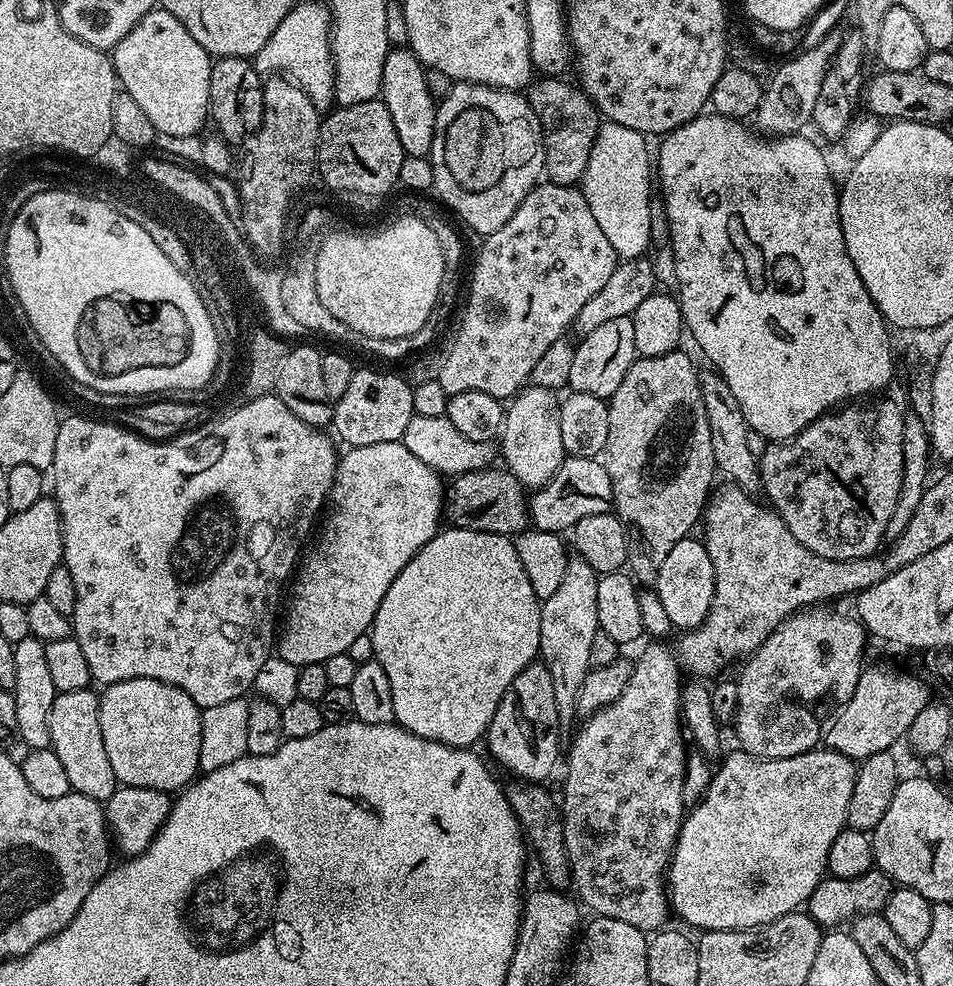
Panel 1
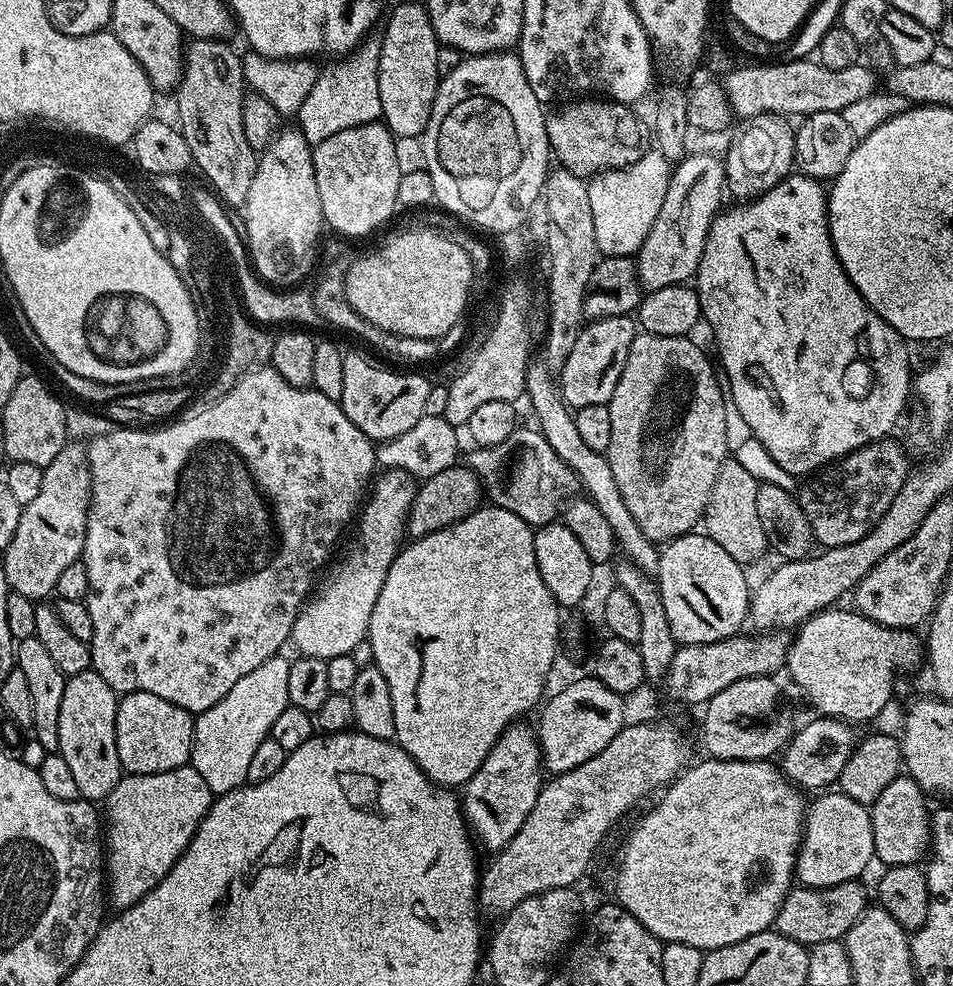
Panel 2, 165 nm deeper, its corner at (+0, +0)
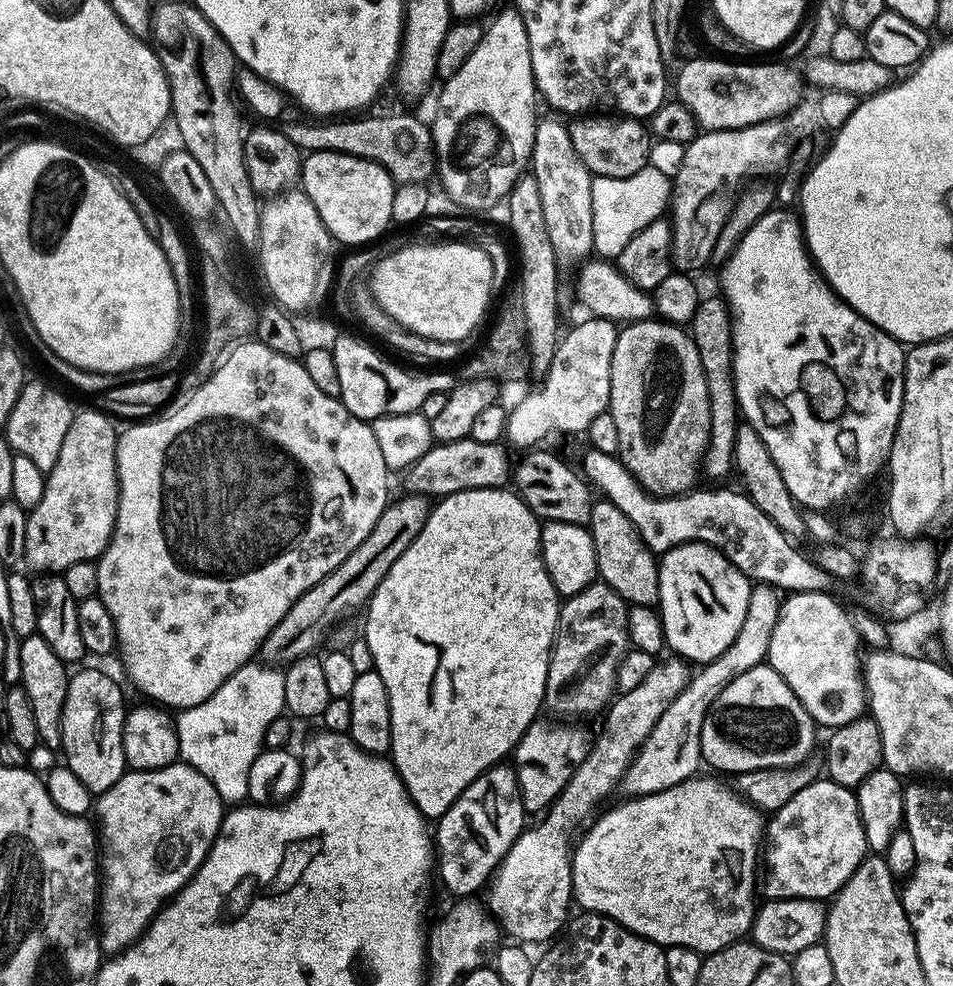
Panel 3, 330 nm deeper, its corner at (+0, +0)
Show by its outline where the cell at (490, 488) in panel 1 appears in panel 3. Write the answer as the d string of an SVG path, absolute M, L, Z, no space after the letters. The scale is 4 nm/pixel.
M415 494L401 495L401 500L393 499L388 507L382 510L382 518L374 522L374 530L366 534L362 546L358 546L322 582L318 582L310 590L306 590L290 606L286 618L270 630L270 634L262 642L258 656L265 665L287 666L293 664L298 658L315 653L316 647L328 636L328 631L335 626L339 620L347 618L351 612L356 612L367 605L369 598L378 590L382 578L406 554L406 546L418 538L422 526L426 522L430 511L430 500L426 496Z

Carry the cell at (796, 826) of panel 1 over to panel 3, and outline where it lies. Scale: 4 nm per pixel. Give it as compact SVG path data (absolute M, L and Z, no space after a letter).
M700 779L683 780L678 782L678 786L670 786L670 790L662 790L658 794L624 798L617 808L612 808L609 812L601 811L591 821L592 829L581 840L579 837L572 853L572 895L575 903L581 904L579 907L583 911L609 916L623 928L630 929L642 938L653 940L655 944L670 948L686 946L701 954L722 950L726 946L743 941L751 933L752 921L756 918L758 907L758 849L762 844L762 816L751 804L745 803L737 796L727 783L719 784L716 780Z

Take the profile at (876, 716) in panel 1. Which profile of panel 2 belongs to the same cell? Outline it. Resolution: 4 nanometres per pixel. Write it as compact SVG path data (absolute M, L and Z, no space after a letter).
M817 715L815 719L809 724L802 725L801 728L799 725L793 731L792 739L784 745L778 760L778 767L786 779L801 790L831 789L839 781L842 766L846 766L853 748L858 743L858 736L852 733L853 725L849 721L821 715Z

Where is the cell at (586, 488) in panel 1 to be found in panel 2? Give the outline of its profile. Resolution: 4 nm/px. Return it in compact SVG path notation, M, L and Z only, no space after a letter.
M517 427L506 442L498 442L493 448L473 447L471 451L466 464L480 479L485 497L495 507L518 514L518 518L530 525L553 523L561 515L566 501L581 491L580 479L574 470L554 454L550 442L546 442L535 427Z

